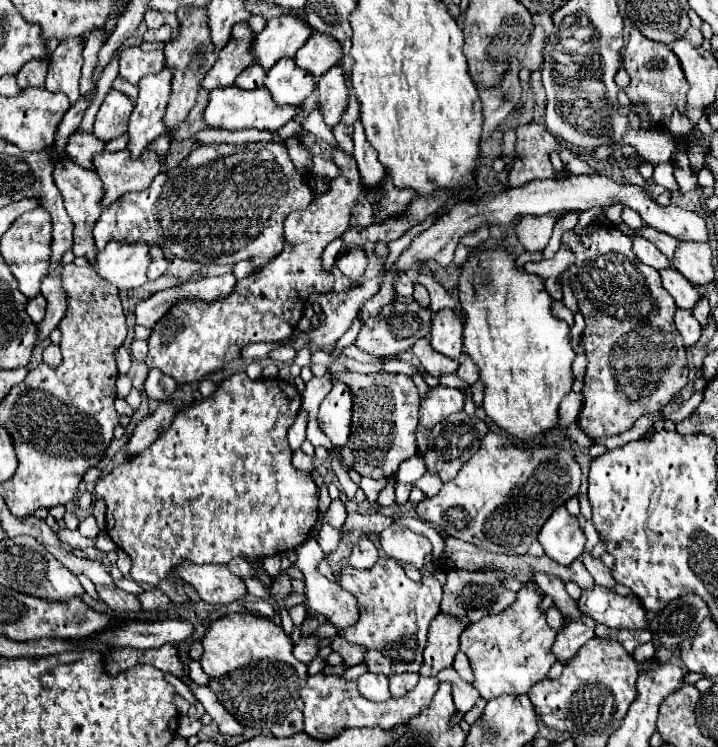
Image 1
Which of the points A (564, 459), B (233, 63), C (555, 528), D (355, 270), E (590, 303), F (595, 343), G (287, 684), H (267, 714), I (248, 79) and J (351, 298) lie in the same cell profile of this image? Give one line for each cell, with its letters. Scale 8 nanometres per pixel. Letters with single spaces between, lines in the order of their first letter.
A
B
C
D
E F
G H
I
J

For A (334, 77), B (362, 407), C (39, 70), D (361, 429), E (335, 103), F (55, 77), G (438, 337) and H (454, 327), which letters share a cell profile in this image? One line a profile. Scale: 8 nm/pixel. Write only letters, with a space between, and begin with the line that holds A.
A E
B D
C
F
G H

